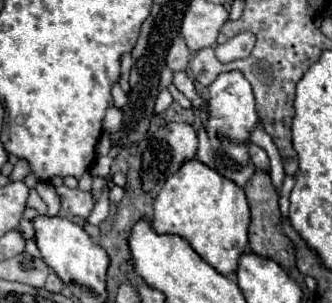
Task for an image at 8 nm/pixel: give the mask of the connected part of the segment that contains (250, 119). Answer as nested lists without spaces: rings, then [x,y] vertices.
[[[227,71],[219,73],[217,79],[209,85],[209,133],[225,135],[233,141],[245,141],[249,137],[249,131],[257,125],[257,113],[255,113],[255,99],[251,83],[245,79],[241,71]]]

